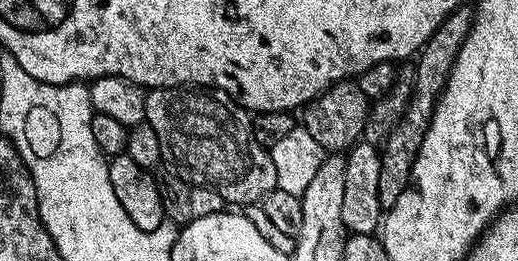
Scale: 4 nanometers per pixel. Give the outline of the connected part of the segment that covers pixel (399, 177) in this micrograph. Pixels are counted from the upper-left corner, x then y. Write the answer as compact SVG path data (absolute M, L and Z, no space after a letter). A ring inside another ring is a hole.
M465 27L462 29L449 28L436 29L427 39L424 49L416 58L418 61L413 69L413 90L411 99L407 102L407 111L403 111L403 119L399 119L399 123L395 123L395 131L391 131L391 135L386 139L384 145L380 146L379 203L382 210L388 211L391 207L395 207L399 195L403 195L403 191L413 178L415 159L419 155L419 147L423 147L423 135L427 135L433 108L437 106L437 100L441 98L441 92L447 83L451 67L459 55L459 47L463 47L469 34L468 28Z

